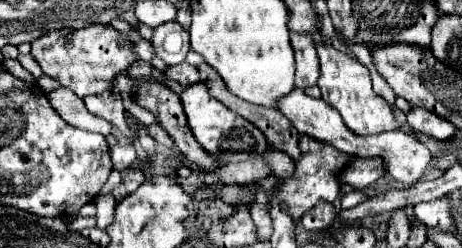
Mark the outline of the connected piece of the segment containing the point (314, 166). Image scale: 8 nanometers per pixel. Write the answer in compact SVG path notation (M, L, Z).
M300 135L300 149L302 149L302 159L296 161L296 175L284 181L278 181L276 177L266 177L254 185L246 185L252 193L256 193L258 189L264 189L270 195L270 189L278 187L280 189L276 193L276 197L282 203L282 209L294 219L298 221L306 211L310 211L318 201L328 201L334 203L340 195L342 195L342 183L340 183L340 173L342 167L346 167L354 157L350 157L350 153L338 153L338 149L332 149L330 145L322 145L320 141L314 141L312 137L302 137Z

